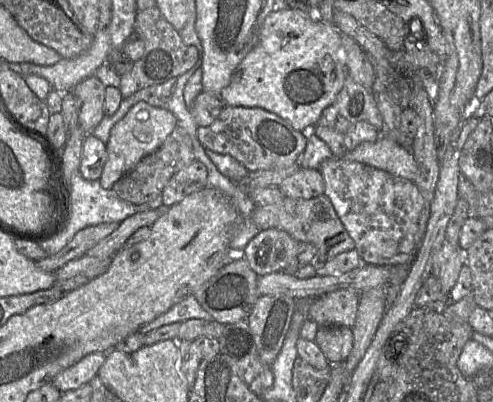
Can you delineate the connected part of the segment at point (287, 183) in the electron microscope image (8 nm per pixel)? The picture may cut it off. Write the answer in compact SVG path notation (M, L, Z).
M299 167L291 176L279 185L285 197L293 199L311 199L324 194L325 182L320 169Z

